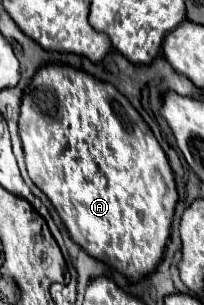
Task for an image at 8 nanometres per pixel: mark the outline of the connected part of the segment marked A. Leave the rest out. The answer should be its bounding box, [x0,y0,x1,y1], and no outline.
[19,63,177,281]

